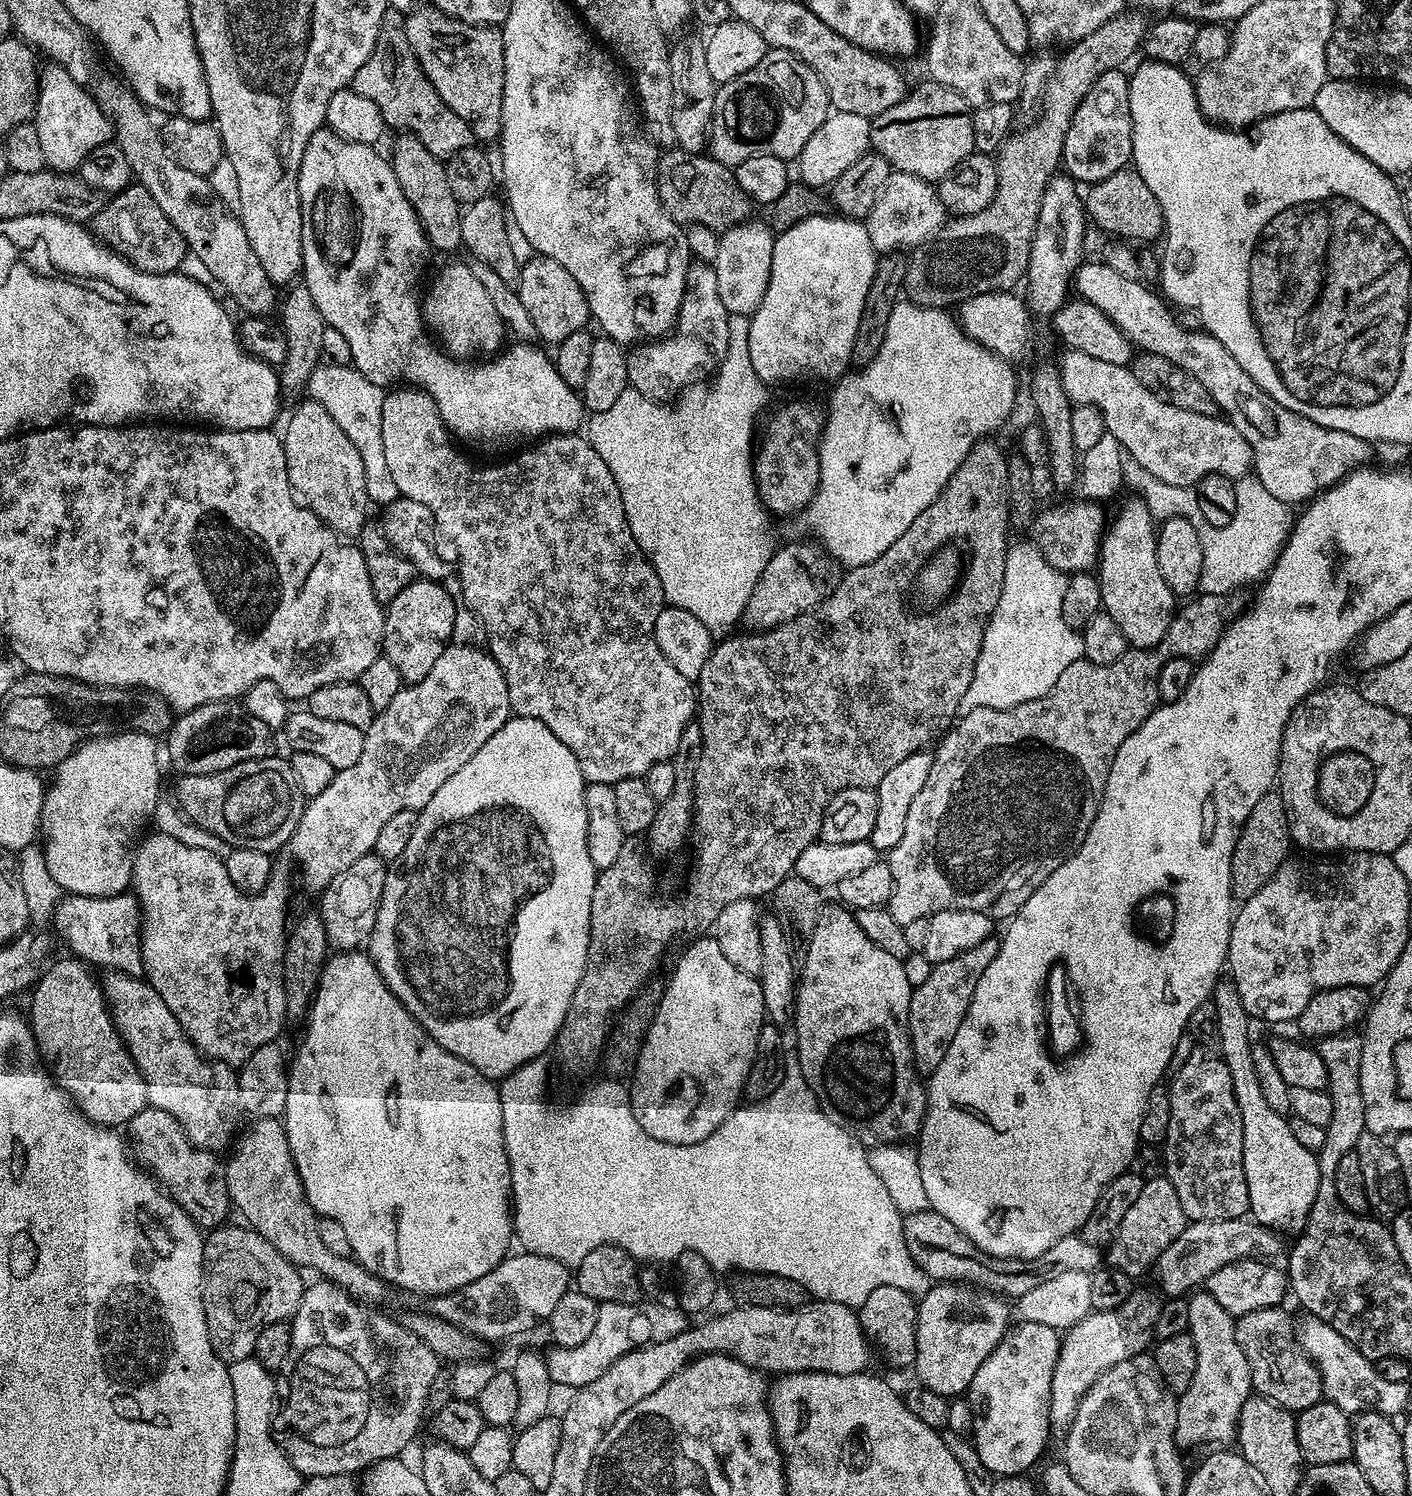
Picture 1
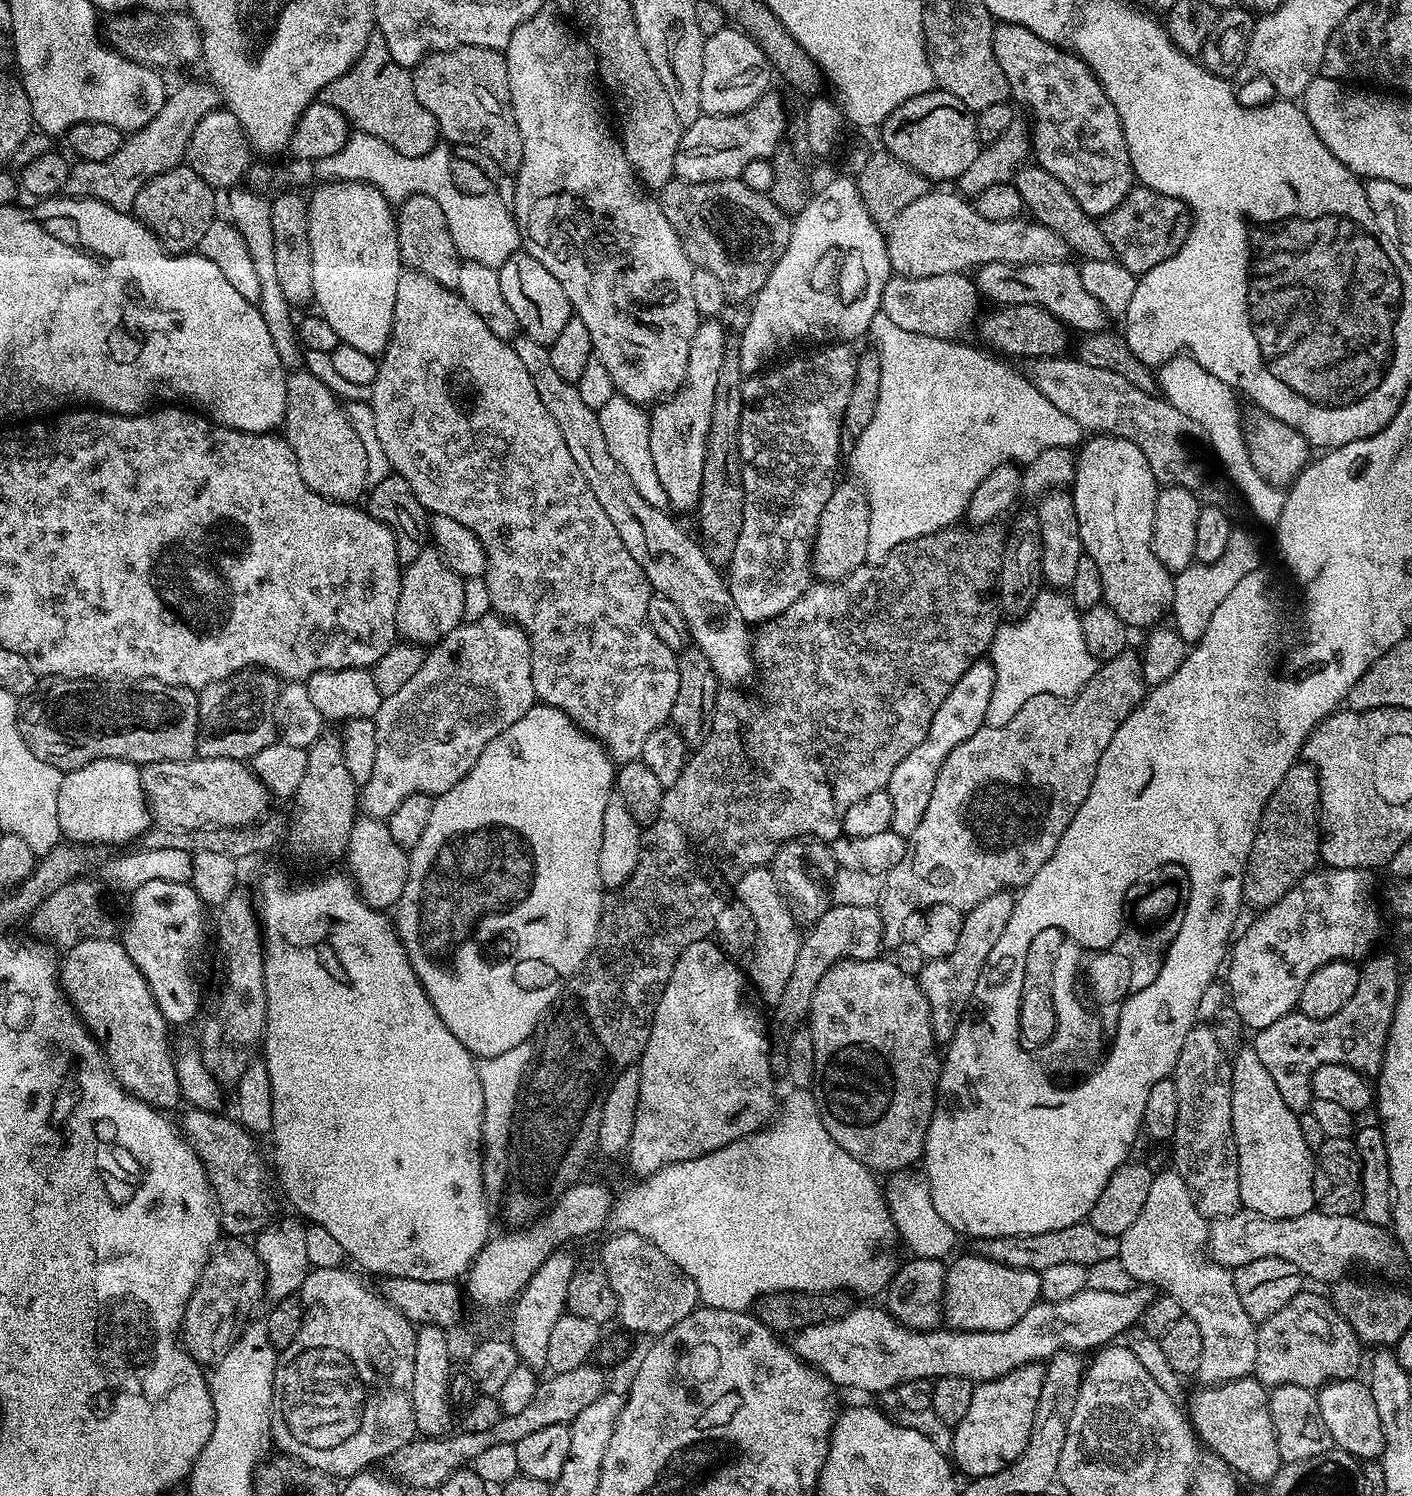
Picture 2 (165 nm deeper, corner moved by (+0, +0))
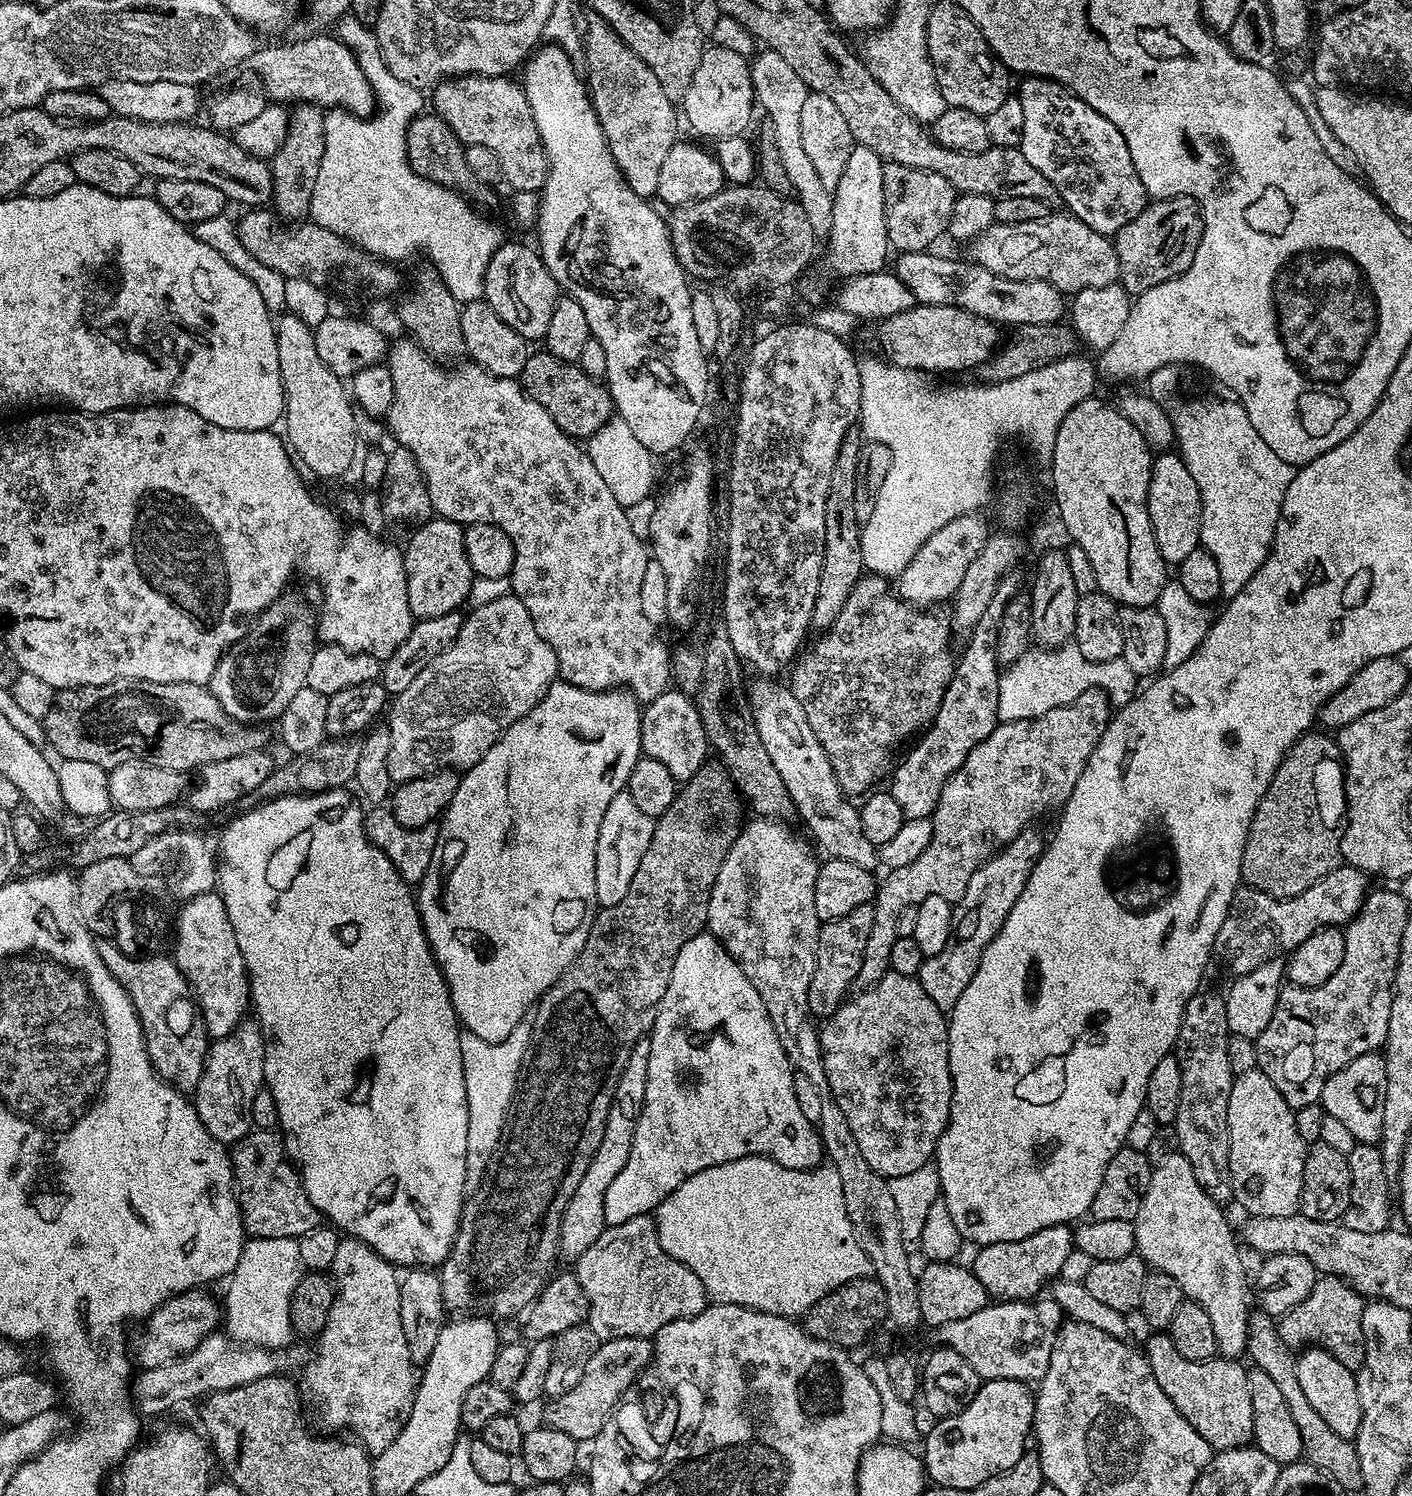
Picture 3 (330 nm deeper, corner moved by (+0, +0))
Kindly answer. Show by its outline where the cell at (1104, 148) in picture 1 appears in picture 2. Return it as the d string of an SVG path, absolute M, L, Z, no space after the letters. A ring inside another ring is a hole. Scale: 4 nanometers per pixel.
M997 23L993 27L992 37L994 58L998 58L1002 74L1006 74L1011 99L1021 109L1024 107L1032 111L1031 155L1035 163L1054 174L1054 178L1058 178L1058 182L1062 182L1062 186L1074 194L1078 206L1082 206L1086 214L1094 218L1110 214L1110 210L1114 210L1114 206L1118 206L1118 202L1122 202L1122 198L1126 198L1134 186L1134 173L1118 110L1114 110L1114 102L1110 102L1106 90L1102 90L1099 78L1092 73L1092 67L1071 51L1038 38L1038 34L1026 30L1026 26Z

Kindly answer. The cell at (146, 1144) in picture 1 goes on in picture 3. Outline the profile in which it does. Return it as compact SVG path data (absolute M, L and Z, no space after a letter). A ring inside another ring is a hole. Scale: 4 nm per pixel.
M253 1130L242 1137L230 1152L232 1158L232 1179L236 1200L240 1203L240 1213L244 1231L252 1238L290 1238L295 1240L306 1230L322 1222L320 1212L310 1202L304 1183L295 1164L288 1158L284 1149L284 1138L272 1130Z

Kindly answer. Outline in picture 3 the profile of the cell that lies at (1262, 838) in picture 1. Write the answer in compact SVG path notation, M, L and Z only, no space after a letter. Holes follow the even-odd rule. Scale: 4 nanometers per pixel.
M1316 731L1305 732L1295 746L1284 755L1250 822L1246 850L1242 854L1240 875L1247 887L1257 888L1272 897L1296 897L1302 894L1302 890L1314 886L1318 878L1326 878L1330 870L1340 867L1342 863L1340 834L1346 819L1346 805L1340 745L1331 735Z

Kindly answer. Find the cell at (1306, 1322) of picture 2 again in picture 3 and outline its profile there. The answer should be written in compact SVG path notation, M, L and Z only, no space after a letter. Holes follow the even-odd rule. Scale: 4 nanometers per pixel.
M1321 1275L1314 1290L1298 1302L1286 1315L1279 1317L1280 1337L1287 1348L1303 1350L1309 1346L1324 1348L1342 1366L1359 1370L1366 1358L1366 1342L1362 1334L1362 1310L1366 1300L1338 1276Z

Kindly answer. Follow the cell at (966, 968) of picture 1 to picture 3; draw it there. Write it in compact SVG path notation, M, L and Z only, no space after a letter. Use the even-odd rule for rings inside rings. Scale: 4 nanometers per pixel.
M1035 827L1027 828L1005 848L994 853L985 864L978 866L978 870L974 870L966 886L966 894L953 903L950 938L946 938L946 946L940 953L924 957L918 977L920 985L926 994L930 994L934 1006L945 1014L951 1013L958 998L962 998L962 990L970 986L978 970L978 962L982 962L982 954L986 954L986 946L994 942L998 930L1002 930L1006 922L1006 914L1014 910L1018 894L1026 890L1026 882L1040 861L1046 843L1045 837L1040 837L1036 831Z

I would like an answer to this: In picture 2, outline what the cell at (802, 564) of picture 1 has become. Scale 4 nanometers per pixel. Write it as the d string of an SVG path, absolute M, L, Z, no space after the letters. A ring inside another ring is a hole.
M855 479L837 483L830 494L822 518L818 522L816 541L812 547L812 571L821 581L841 580L858 570L868 560L868 535L870 534L870 506L868 495Z

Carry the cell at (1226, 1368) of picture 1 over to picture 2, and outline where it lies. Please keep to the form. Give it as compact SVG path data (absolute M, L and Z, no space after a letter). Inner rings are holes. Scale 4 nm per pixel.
M1174 1170L1168 1172L1157 1171L1150 1182L1150 1191L1146 1202L1142 1206L1142 1214L1130 1225L1120 1237L1119 1260L1126 1271L1132 1275L1137 1285L1151 1286L1161 1293L1178 1298L1182 1310L1202 1330L1202 1366L1198 1373L1201 1385L1225 1384L1231 1380L1243 1380L1252 1372L1254 1354L1258 1350L1256 1341L1257 1321L1242 1310L1242 1301L1238 1298L1238 1290L1234 1290L1234 1278L1229 1269L1223 1268L1206 1255L1208 1242L1209 1221L1194 1206L1194 1198L1182 1182L1182 1178Z

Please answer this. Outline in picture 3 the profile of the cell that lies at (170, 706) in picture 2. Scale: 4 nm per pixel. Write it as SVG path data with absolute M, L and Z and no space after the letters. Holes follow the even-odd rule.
M115 680L109 684L103 684L102 686L82 686L81 688L61 688L56 693L56 701L50 706L50 714L46 714L42 721L44 725L44 740L46 744L49 744L54 751L57 752L57 757L63 758L65 760L77 760L78 762L94 762L94 766L102 766L104 769L110 769L114 766L118 766L122 762L130 762L131 760L145 760L150 762L154 766L162 766L166 770L174 770L175 772L183 772L185 774L191 773L190 770L199 770L204 767L204 765L210 762L218 762L222 758L234 758L234 754L246 754L247 752L255 752L257 750L263 749L265 747L264 743L268 740L268 728L264 726L253 726L251 724L240 724L234 718L230 718L226 714L226 710L222 710L222 706L218 706L218 698L214 698L214 694L208 691L207 687L203 684L191 684L190 682L174 682L173 684L159 684L158 682L146 682L145 680Z

